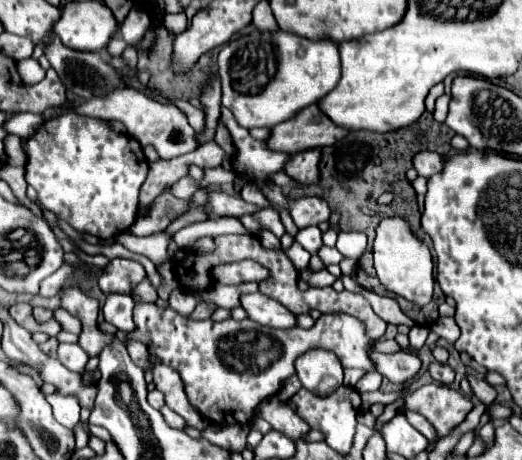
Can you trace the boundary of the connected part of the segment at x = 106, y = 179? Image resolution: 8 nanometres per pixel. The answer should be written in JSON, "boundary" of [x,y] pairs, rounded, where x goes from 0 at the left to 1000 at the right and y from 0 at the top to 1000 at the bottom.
{"boundary":[[[128,243],[77,270],[69,287],[46,309],[46,326],[50,396],[73,417],[80,448],[100,457],[115,478],[130,483],[149,504],[165,504],[199,522],[226,513],[234,500],[241,504],[261,483],[264,422],[284,378],[284,352],[272,317],[253,296],[222,287],[203,261]]]}

